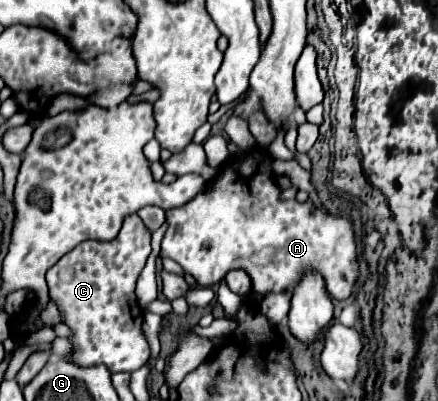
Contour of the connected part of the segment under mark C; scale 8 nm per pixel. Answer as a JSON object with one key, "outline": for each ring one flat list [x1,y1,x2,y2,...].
{"outline":[[130,214,124,218,124,224,114,240,110,240,110,242,86,240,86,242,78,244,78,248,70,250,66,256,62,256,48,270,46,280,48,280,48,288,50,288,50,298,58,302,58,306,66,318,64,324,70,326,70,330,74,332,72,342,76,348,74,348,74,354,70,356,72,362,76,362,80,366,106,364,110,372,138,370,148,362,150,344,142,332,144,310,140,308,138,298,136,298,136,280,146,264,148,254,150,254,150,232,144,228,138,214]]}

